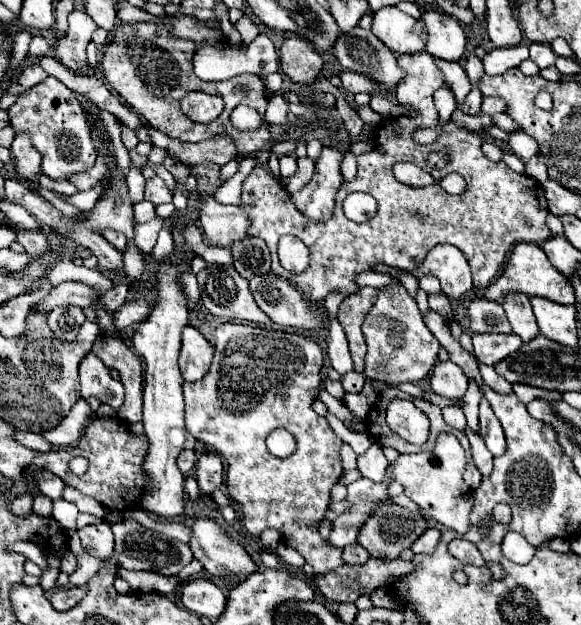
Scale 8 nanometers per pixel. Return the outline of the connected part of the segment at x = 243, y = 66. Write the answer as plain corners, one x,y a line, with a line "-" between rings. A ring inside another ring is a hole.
259,34
245,50
239,46
211,46
211,44
201,44
195,54
193,54
193,64
195,64
195,74
205,80
205,82
217,82
217,80
229,80
239,74
257,74
257,76
269,76
279,70
277,62
277,52
273,42
265,42
265,34

